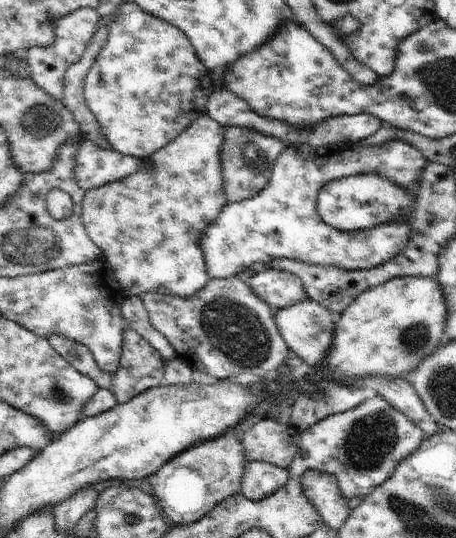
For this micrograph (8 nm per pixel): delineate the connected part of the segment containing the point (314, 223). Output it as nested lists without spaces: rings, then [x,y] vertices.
[[[396,139],[396,141],[390,141],[390,143],[384,143],[384,145],[370,145],[370,147],[358,147],[358,145],[346,145],[343,148],[340,146],[331,146],[331,147],[312,147],[312,145],[290,145],[286,148],[286,151],[282,151],[282,155],[276,159],[276,163],[274,165],[272,171],[272,177],[270,177],[270,181],[268,181],[268,186],[264,187],[263,191],[260,191],[258,195],[256,195],[253,199],[246,199],[245,201],[240,201],[237,203],[226,203],[226,207],[222,207],[222,213],[214,219],[214,223],[210,223],[204,231],[202,231],[202,239],[200,239],[200,247],[202,247],[202,255],[204,255],[204,263],[206,267],[206,272],[208,273],[208,277],[210,279],[222,279],[222,278],[230,278],[238,275],[240,271],[244,271],[244,269],[250,269],[252,265],[256,265],[256,263],[264,263],[264,265],[268,265],[270,261],[274,261],[274,257],[280,257],[280,259],[296,259],[296,261],[302,261],[302,263],[306,263],[306,265],[334,265],[335,267],[340,267],[341,269],[346,269],[346,271],[357,271],[357,270],[368,270],[386,263],[392,259],[392,257],[396,257],[406,245],[408,245],[408,241],[410,241],[410,231],[412,231],[412,222],[411,219],[396,219],[394,223],[390,221],[390,223],[382,223],[380,227],[374,227],[374,229],[366,229],[360,231],[350,231],[344,232],[327,225],[320,219],[317,215],[316,205],[317,198],[320,194],[320,191],[330,182],[336,181],[342,178],[348,178],[354,175],[360,175],[360,173],[376,173],[376,175],[382,175],[384,179],[388,177],[388,179],[394,179],[394,183],[398,183],[400,187],[406,187],[408,191],[414,191],[415,202],[417,192],[421,189],[421,180],[422,175],[424,174],[424,169],[426,165],[428,165],[429,159],[423,155],[421,150],[418,150],[414,145],[410,145],[410,143],[406,143],[406,141],[402,141],[402,139]]]

